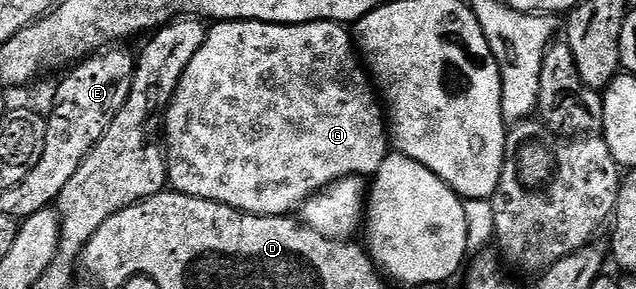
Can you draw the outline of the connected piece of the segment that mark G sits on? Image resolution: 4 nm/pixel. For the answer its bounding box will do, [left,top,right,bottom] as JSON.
[166,21,390,217]

